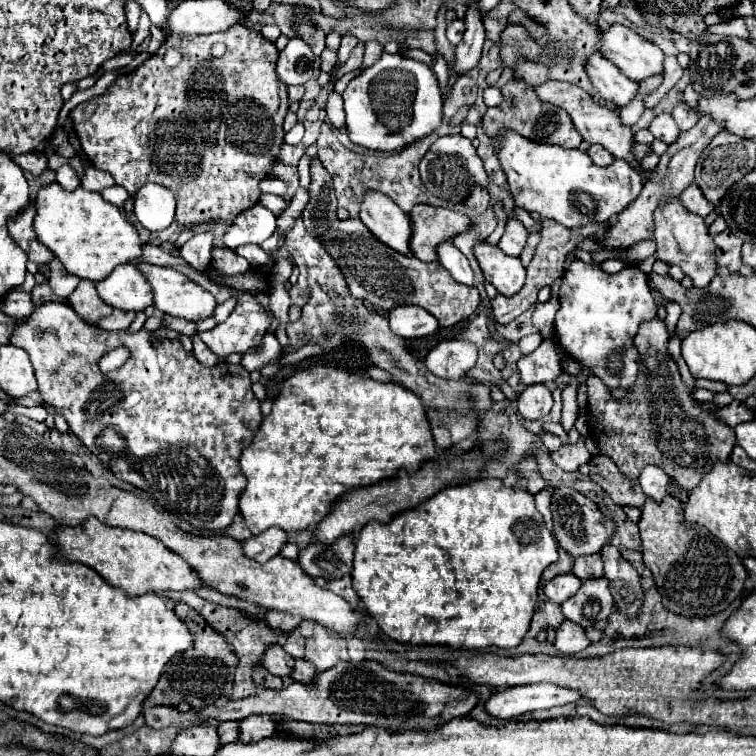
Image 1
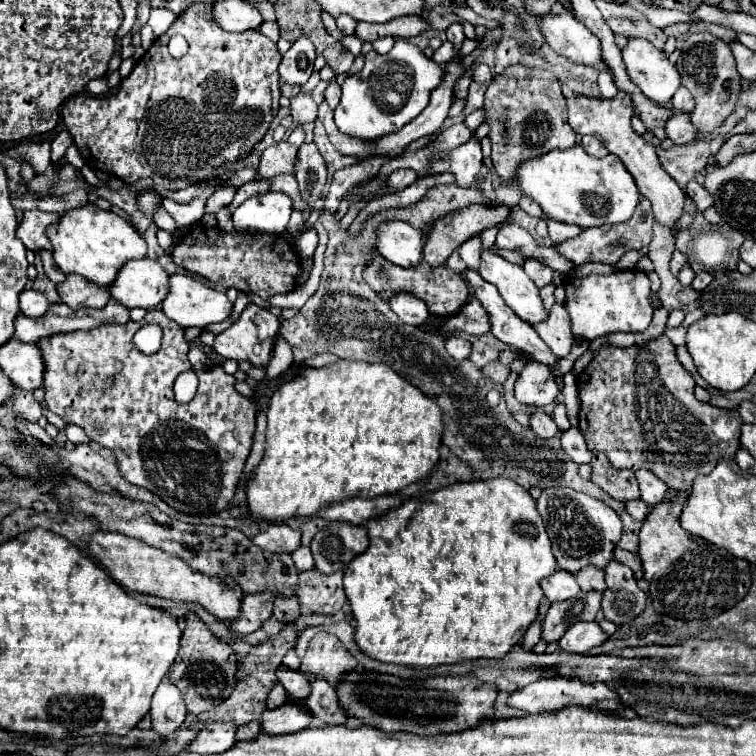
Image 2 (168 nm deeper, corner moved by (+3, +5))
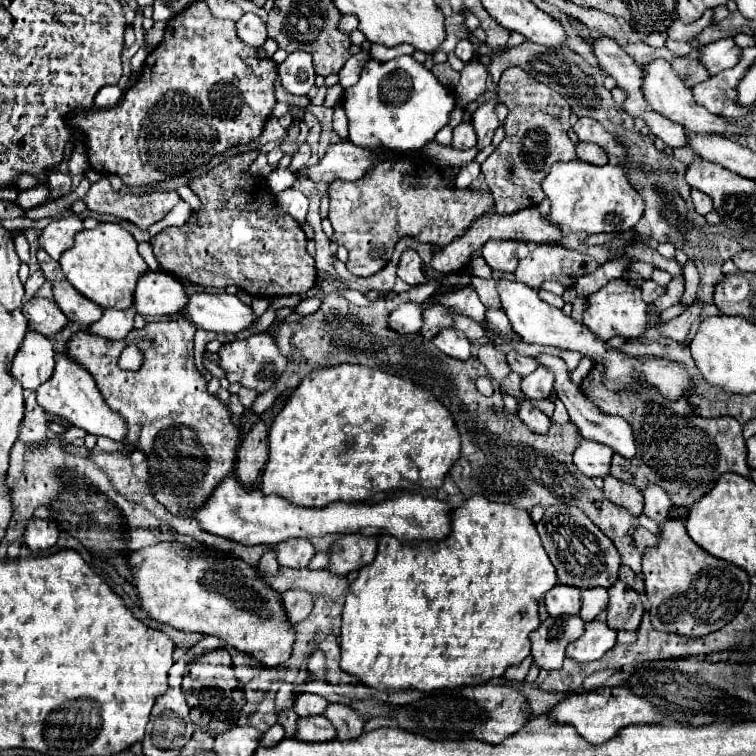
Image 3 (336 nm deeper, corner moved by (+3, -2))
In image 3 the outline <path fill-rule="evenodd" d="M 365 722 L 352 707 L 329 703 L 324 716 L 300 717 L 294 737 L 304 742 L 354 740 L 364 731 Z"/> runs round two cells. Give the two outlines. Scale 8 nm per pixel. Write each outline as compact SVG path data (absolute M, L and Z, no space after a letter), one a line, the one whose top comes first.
M329 703L324 715L335 726L338 740L354 740L364 731L365 718L348 705Z
M325 715L300 717L294 737L304 742L327 742L336 739L336 729Z

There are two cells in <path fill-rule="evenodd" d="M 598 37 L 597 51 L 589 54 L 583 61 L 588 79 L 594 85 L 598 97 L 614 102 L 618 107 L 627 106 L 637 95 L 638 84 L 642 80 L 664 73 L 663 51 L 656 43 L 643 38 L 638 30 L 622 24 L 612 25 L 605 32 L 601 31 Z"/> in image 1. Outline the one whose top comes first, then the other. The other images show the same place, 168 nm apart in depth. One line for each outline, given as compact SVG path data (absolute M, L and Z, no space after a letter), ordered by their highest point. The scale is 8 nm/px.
M622 24L612 25L598 34L597 51L606 55L623 74L640 84L656 74L664 73L663 51L648 41L638 30Z
M599 51L585 57L583 65L598 97L621 107L630 104L637 95L638 83L627 78L614 62Z

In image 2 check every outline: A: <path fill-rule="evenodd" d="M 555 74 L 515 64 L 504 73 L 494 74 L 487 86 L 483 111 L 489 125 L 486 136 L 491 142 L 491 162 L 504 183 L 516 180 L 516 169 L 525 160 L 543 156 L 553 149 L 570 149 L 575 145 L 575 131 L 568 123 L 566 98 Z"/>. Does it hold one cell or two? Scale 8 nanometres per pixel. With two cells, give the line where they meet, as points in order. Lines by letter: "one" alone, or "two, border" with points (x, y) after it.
A: one

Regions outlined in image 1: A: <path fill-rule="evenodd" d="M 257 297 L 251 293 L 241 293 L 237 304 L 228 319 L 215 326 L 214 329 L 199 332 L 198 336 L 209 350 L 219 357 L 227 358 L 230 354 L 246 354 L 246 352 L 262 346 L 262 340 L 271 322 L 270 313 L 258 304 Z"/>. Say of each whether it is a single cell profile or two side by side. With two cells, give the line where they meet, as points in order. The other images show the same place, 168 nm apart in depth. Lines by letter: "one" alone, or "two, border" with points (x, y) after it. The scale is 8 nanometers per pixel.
A: one

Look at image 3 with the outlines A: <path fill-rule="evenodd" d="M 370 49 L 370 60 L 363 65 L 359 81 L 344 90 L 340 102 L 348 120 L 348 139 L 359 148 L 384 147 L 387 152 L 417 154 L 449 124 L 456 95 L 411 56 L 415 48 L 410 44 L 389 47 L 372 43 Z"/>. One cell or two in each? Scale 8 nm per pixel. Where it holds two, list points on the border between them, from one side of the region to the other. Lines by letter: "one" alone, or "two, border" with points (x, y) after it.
A: two, border (410, 55), (402, 54), (388, 60), (370, 58)

